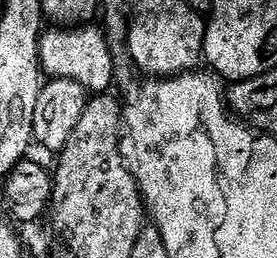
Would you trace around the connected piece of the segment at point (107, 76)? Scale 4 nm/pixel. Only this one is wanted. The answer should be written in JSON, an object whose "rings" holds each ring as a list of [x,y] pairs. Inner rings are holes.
{"rings":[[[52,26],[40,38],[40,66],[45,77],[70,79],[92,94],[104,94],[114,84],[114,59],[103,27]]]}

